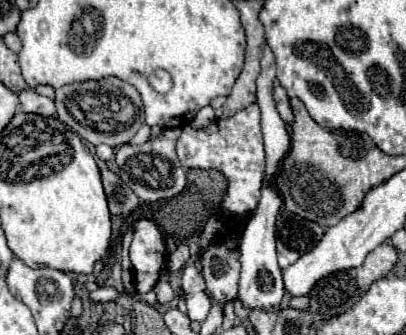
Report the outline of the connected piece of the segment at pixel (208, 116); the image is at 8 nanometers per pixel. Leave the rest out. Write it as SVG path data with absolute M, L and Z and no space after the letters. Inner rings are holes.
M205 106L205 108L201 108L201 110L197 112L197 116L193 118L191 126L195 126L195 128L205 128L205 126L209 126L213 120L215 120L213 108L211 108L211 106Z

